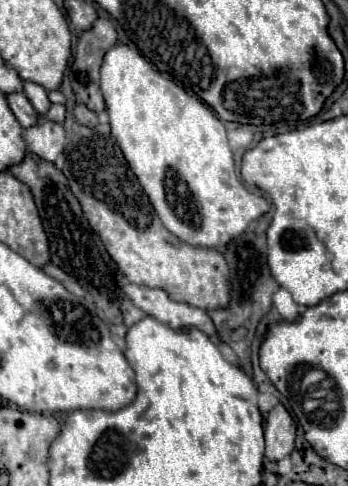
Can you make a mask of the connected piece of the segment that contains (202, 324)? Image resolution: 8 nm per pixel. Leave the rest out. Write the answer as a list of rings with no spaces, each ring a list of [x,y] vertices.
[[[125,284],[125,296],[137,308],[141,308],[145,314],[157,318],[159,322],[163,322],[175,330],[195,326],[205,334],[215,334],[211,318],[207,316],[205,310],[195,308],[191,304],[173,302],[173,300],[169,300],[167,292],[163,292],[163,290],[143,288],[137,284]]]

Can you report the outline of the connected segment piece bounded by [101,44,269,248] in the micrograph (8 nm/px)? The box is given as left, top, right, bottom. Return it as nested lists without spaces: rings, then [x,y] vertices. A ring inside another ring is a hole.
[[[115,44],[115,46],[105,54],[105,60],[103,60],[103,66],[101,66],[101,92],[103,92],[105,104],[107,104],[107,112],[109,112],[111,136],[117,140],[119,148],[123,150],[125,160],[129,162],[133,174],[137,176],[139,184],[143,186],[145,194],[149,196],[149,202],[151,202],[151,206],[155,208],[155,212],[159,214],[161,222],[163,222],[165,228],[167,228],[169,232],[173,232],[181,242],[187,242],[187,244],[191,244],[191,246],[207,246],[207,248],[225,246],[231,238],[237,238],[239,234],[243,234],[245,228],[247,228],[253,220],[257,220],[261,214],[265,214],[265,212],[269,210],[269,202],[267,202],[263,196],[259,196],[259,194],[255,194],[255,192],[247,192],[247,188],[241,184],[240,174],[237,172],[237,165],[240,164],[241,160],[238,160],[237,148],[233,148],[233,142],[231,142],[231,136],[233,136],[233,132],[237,132],[237,130],[229,130],[231,126],[233,126],[233,128],[247,128],[247,126],[249,126],[249,128],[253,129],[258,129],[258,127],[219,120],[219,118],[215,116],[215,112],[213,112],[209,106],[205,106],[205,103],[200,98],[197,98],[196,95],[189,92],[182,85],[177,84],[168,74],[159,72],[149,60],[145,60],[145,58],[141,56],[140,51],[133,45]]]

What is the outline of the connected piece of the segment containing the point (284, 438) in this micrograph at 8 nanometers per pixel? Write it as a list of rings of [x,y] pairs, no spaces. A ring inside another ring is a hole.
[[[277,404],[265,420],[265,458],[279,462],[295,448],[295,422],[289,412]]]

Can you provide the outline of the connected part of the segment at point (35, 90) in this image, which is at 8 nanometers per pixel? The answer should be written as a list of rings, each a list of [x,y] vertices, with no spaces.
[[[23,82],[23,94],[29,98],[29,102],[33,104],[33,108],[39,114],[47,114],[51,102],[47,98],[47,90],[35,82]]]

